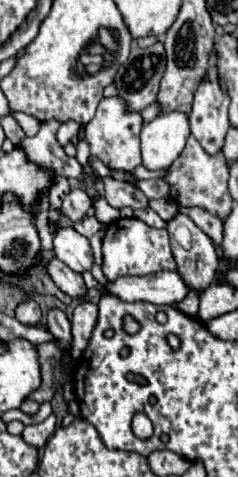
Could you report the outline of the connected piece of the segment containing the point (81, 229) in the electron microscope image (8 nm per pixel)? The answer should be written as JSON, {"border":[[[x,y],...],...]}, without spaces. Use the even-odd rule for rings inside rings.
{"border":[[[88,217],[88,219],[80,221],[80,223],[76,223],[74,227],[78,229],[78,233],[82,233],[84,237],[88,237],[88,239],[90,239],[94,233],[98,233],[98,229],[100,229],[102,225],[96,221],[96,217]]]}

